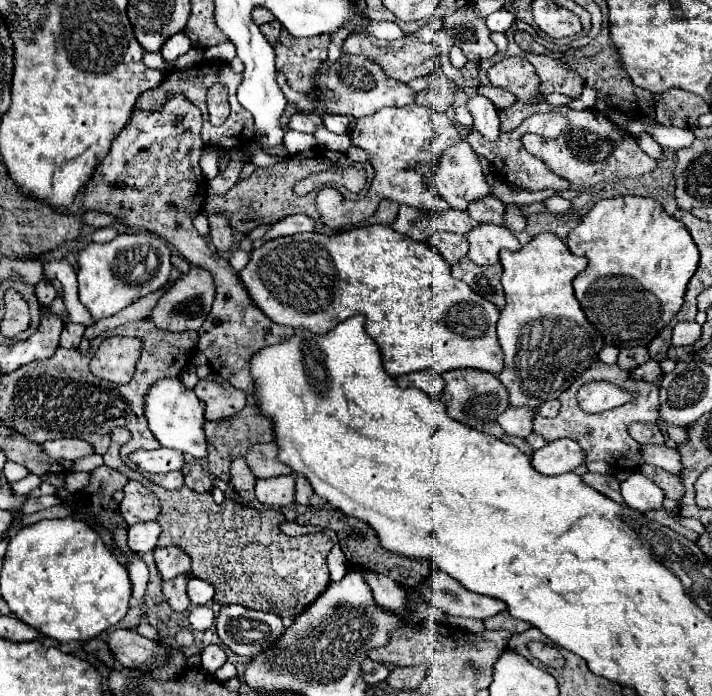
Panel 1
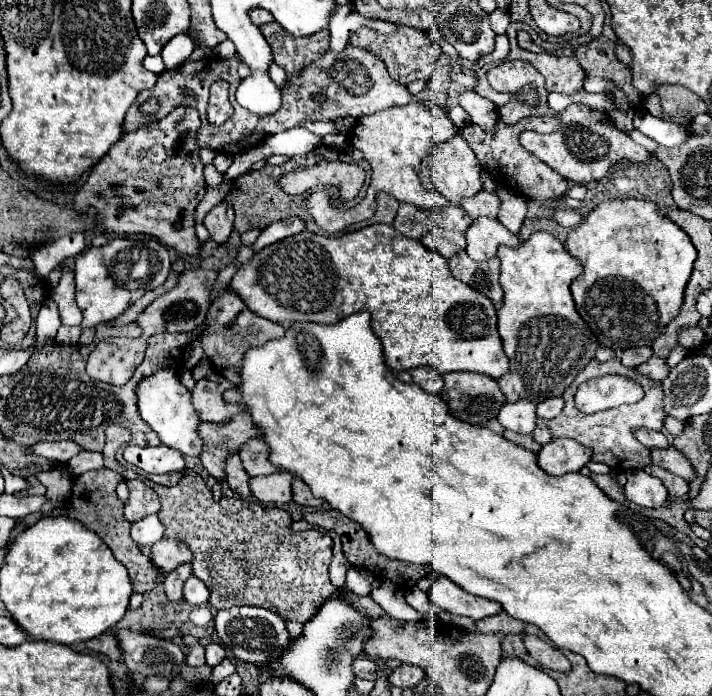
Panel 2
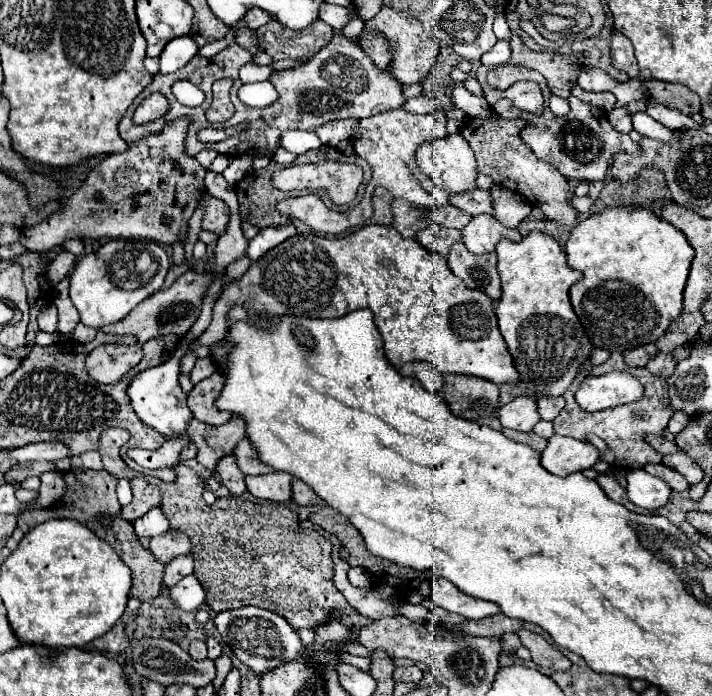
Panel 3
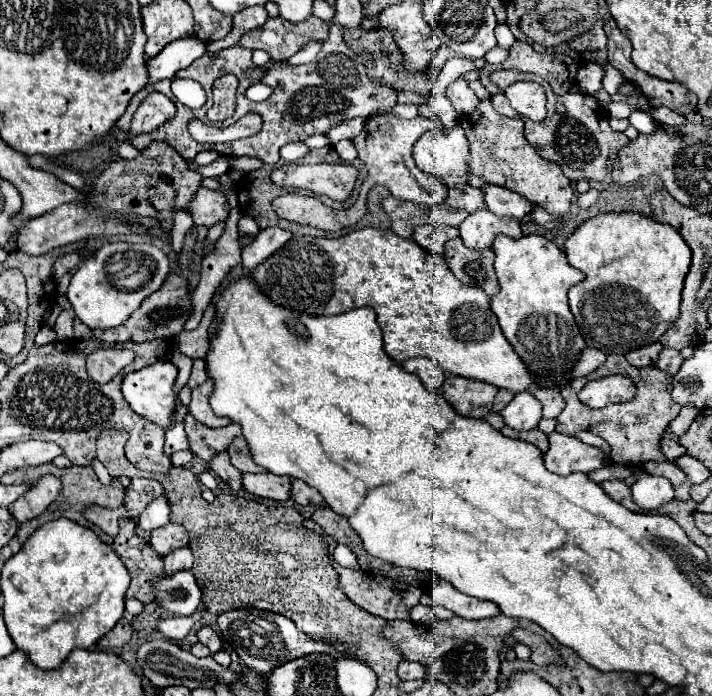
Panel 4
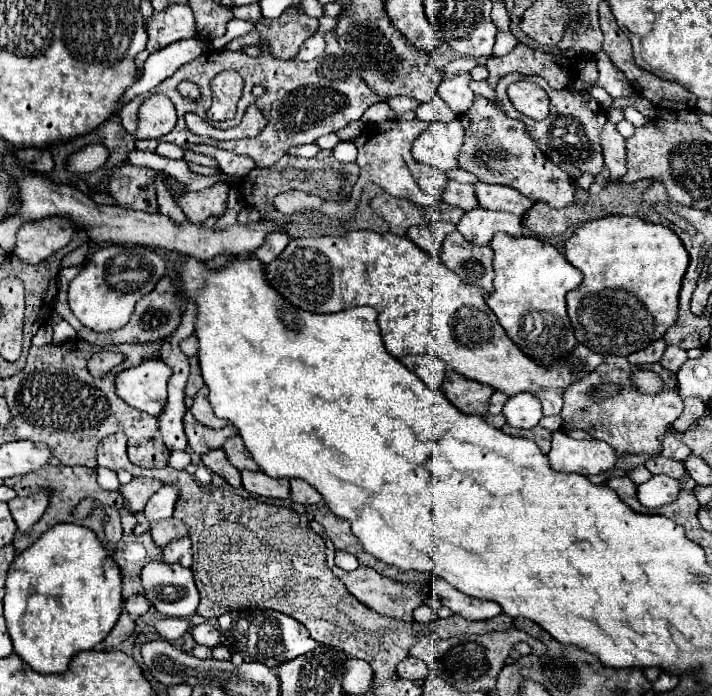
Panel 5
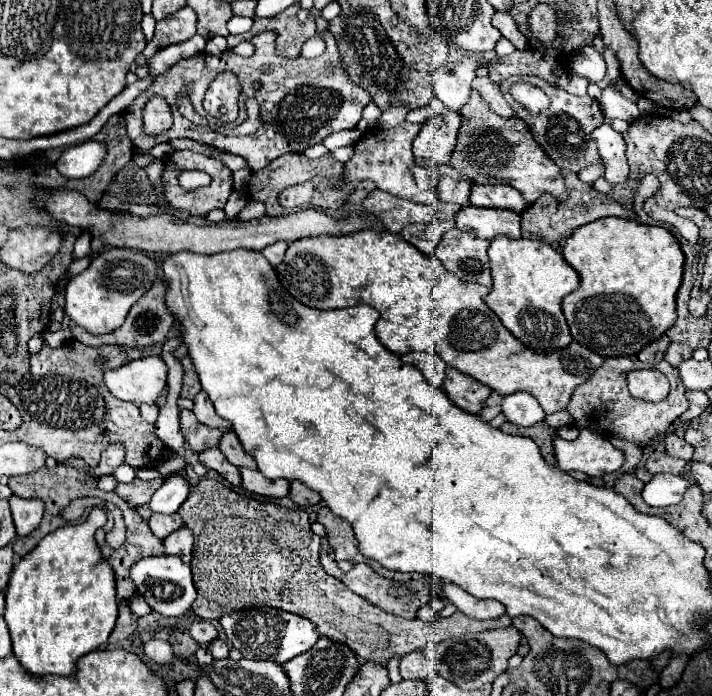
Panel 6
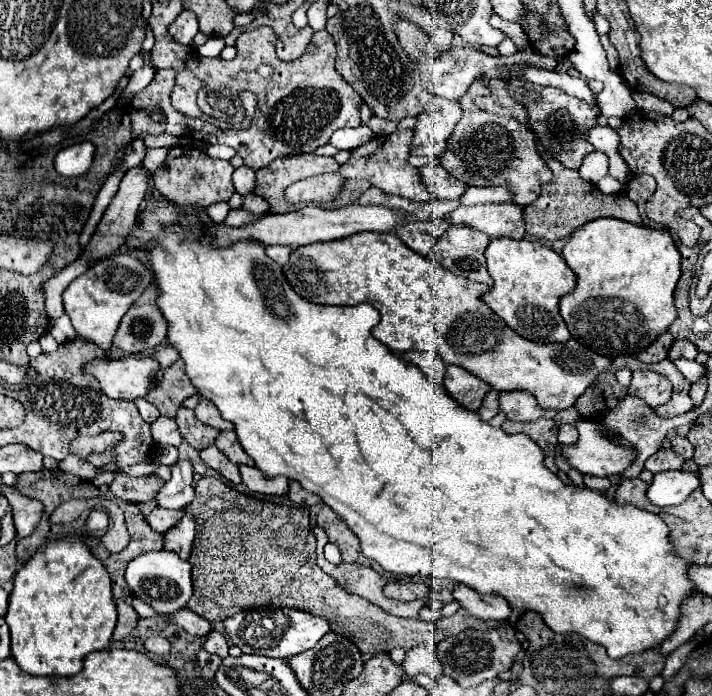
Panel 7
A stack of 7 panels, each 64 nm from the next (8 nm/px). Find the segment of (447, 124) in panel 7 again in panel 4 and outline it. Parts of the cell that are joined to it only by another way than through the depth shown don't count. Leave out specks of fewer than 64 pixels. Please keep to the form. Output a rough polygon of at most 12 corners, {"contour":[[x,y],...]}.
{"contour":[[462,126],[432,130],[414,144],[418,168],[448,188],[466,184]]}

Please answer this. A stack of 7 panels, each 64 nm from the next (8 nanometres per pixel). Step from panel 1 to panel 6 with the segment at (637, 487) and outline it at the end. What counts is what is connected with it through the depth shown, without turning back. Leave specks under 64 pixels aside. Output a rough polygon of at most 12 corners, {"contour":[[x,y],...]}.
{"contour":[[656,474],[642,490],[650,506],[674,506],[692,482]]}

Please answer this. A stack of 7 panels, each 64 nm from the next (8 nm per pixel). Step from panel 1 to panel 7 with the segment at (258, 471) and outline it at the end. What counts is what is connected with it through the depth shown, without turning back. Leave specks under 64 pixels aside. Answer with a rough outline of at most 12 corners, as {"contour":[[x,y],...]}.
{"contour":[[220,432],[214,444],[236,464],[254,464],[236,432]]}

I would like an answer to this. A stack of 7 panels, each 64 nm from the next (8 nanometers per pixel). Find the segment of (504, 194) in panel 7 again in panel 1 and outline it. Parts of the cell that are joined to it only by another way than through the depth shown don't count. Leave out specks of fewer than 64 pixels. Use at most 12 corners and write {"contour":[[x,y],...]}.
{"contour":[[506,204],[504,226],[522,232],[526,218],[518,204]]}

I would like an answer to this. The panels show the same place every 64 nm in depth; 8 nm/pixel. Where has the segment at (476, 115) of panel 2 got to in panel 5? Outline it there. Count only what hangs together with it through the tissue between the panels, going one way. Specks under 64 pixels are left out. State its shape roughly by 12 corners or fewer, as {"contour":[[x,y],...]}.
{"contour":[[470,72],[444,78],[438,94],[456,116],[474,102]]}

